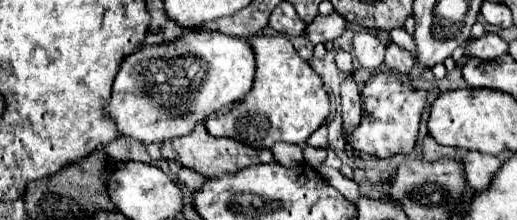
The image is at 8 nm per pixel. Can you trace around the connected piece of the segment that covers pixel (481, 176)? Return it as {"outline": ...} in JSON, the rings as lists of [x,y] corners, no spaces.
{"outline":[[[467,150],[461,154],[461,162],[465,166],[465,180],[473,190],[485,190],[501,166],[501,158]]]}

